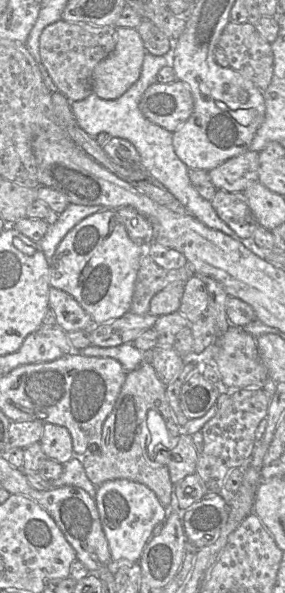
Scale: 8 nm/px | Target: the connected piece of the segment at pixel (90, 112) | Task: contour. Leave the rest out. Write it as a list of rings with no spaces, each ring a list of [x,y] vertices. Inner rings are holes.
[[[173,47],[163,56],[146,53],[139,79],[118,99],[103,100],[95,93],[87,98],[71,102],[71,109],[78,125],[90,136],[97,137],[100,133],[108,133],[113,138],[130,141],[137,149],[141,158],[141,167],[168,189],[186,208],[187,212],[211,229],[221,231],[229,237],[238,239],[247,247],[252,236],[240,239],[236,233],[217,215],[211,201],[204,199],[192,185],[189,168],[176,155],[173,147],[173,132],[148,120],[141,112],[139,104],[146,89],[156,83],[159,70],[165,66],[172,67],[174,60]]]

